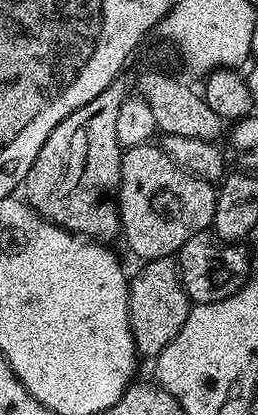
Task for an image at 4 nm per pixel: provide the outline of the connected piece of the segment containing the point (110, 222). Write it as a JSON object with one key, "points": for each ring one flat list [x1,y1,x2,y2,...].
{"points":[[125,70,98,94,86,106,78,106,46,138,42,150,38,150,38,158,34,158,34,166,26,174,22,185,23,199,33,210,52,224,57,224,68,232,78,236,87,236,89,240,97,242,112,242,121,235,120,210,118,207,118,193,120,191,120,158,122,149,118,142,118,134,114,130,114,121,118,119,118,110,122,102,129,95,128,90,135,87,136,80,131,71]]}

